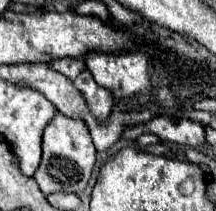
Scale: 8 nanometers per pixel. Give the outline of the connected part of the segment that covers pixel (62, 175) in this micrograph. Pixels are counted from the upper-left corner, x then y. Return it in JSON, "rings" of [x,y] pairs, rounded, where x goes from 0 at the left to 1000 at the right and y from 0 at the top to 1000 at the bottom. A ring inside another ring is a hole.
{"rings":[[[255,531],[236,588],[218,588],[199,626],[199,749],[153,825],[199,919],[236,910],[366,910],[394,900],[421,806],[440,787],[440,692],[421,673],[412,616],[375,559],[319,559],[301,540]]]}

